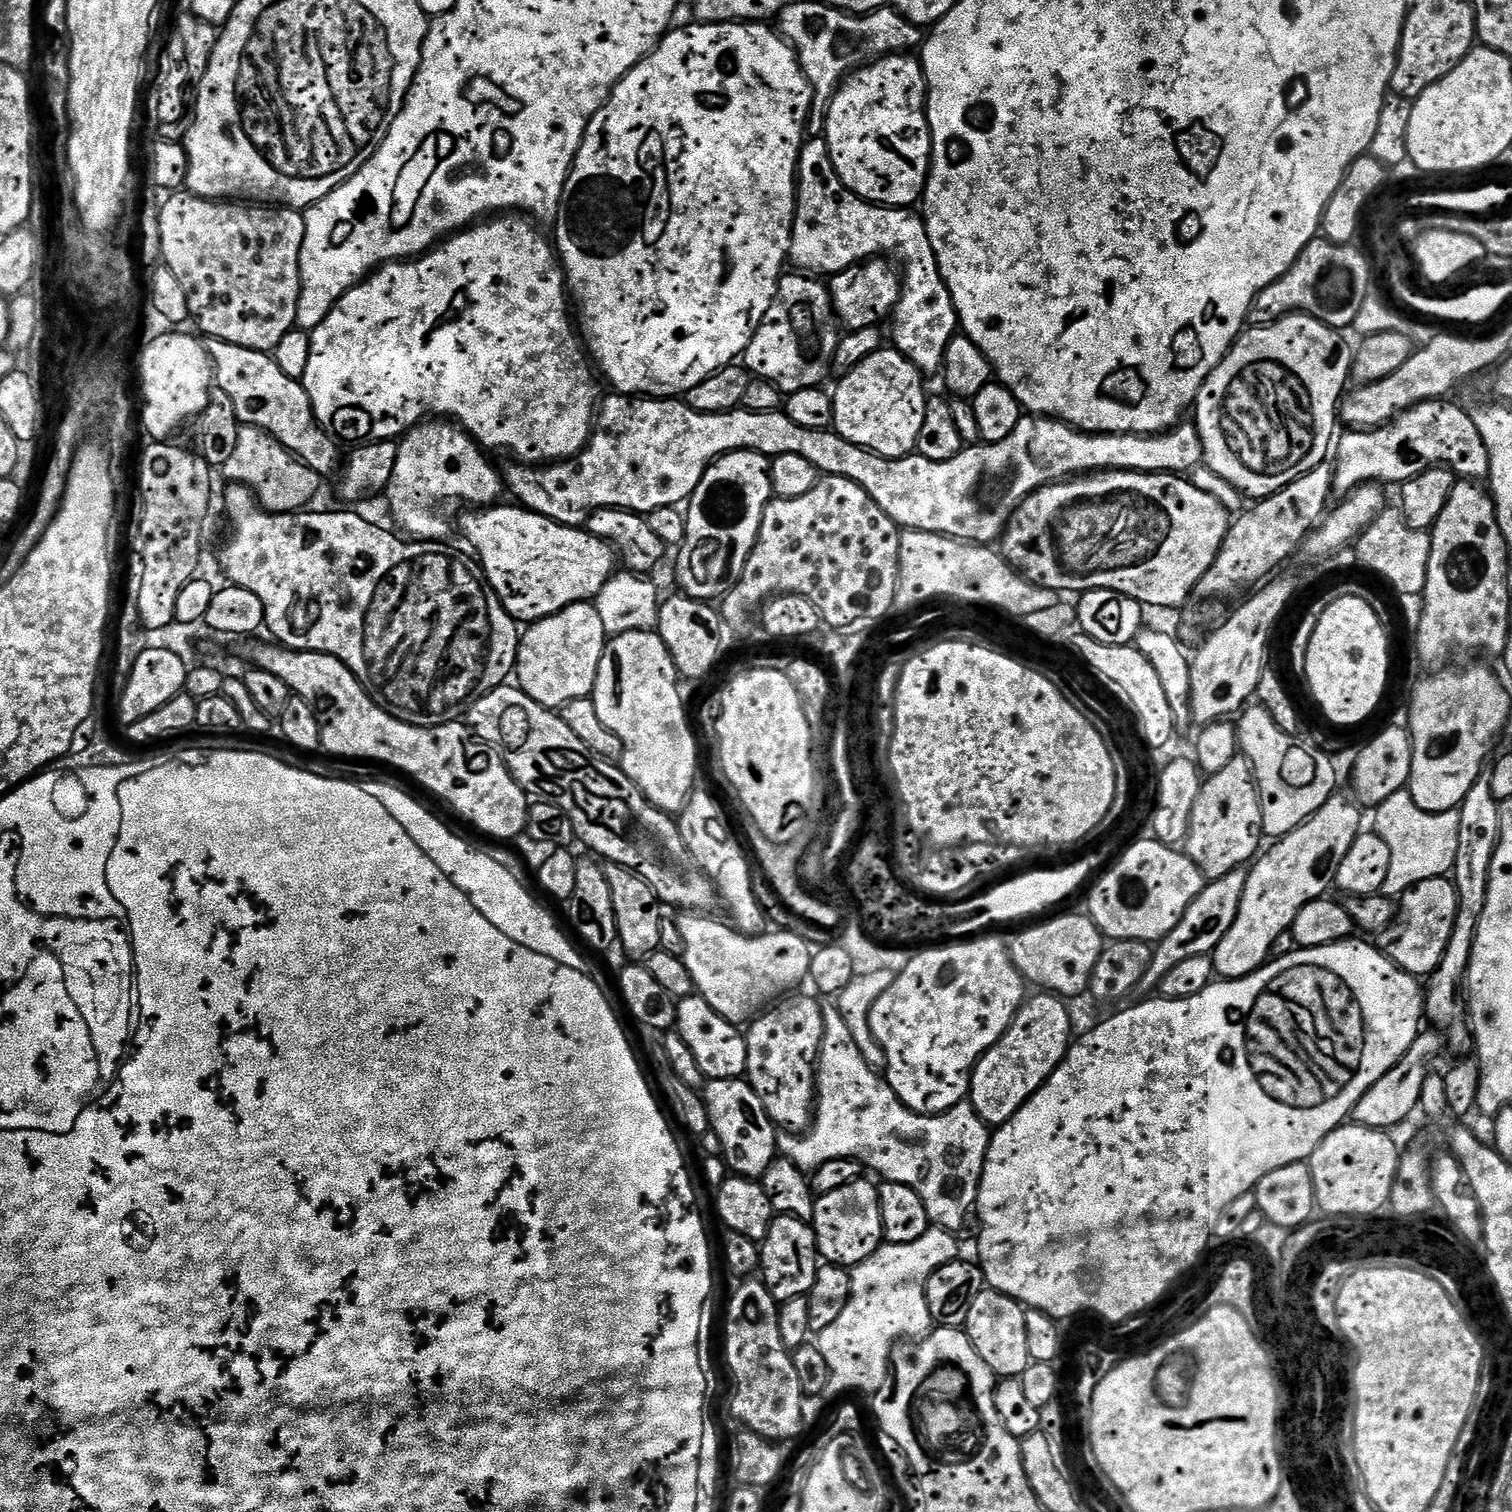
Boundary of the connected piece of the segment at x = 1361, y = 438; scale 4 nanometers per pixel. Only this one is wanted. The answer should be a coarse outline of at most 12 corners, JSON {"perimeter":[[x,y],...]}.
{"perimeter":[[1427,400],[1334,444],[1333,489],[1490,470],[1471,411]]}

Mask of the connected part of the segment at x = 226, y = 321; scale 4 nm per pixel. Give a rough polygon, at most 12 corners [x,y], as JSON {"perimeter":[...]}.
{"perimeter":[[160,208],[163,267],[205,337],[296,328],[303,211]]}

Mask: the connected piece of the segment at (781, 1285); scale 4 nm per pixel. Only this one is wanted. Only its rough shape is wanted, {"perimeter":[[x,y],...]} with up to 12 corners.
{"perimeter":[[777,1215],[759,1275],[777,1302],[807,1296],[818,1267],[807,1219]]}

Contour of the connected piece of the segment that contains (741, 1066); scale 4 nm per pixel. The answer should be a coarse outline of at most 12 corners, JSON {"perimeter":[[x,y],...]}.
{"perimeter":[[698,994],[676,1005],[682,1042],[708,1080],[738,1080],[748,1041]]}

